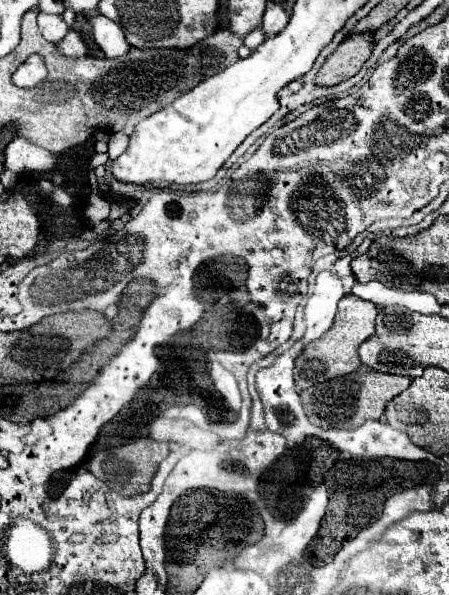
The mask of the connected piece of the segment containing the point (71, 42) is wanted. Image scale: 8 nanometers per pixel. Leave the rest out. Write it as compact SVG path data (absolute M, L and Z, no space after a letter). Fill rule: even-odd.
M69 30L69 34L59 44L55 44L55 48L67 58L79 58L87 54L87 46L75 30Z

